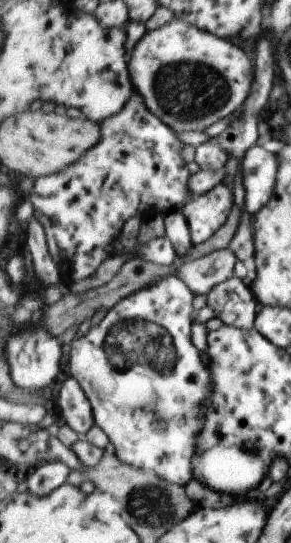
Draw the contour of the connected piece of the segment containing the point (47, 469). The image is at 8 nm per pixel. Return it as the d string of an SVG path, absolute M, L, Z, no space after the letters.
M63 461L46 462L24 479L25 488L33 495L44 496L53 493L63 484L68 483L72 469Z

